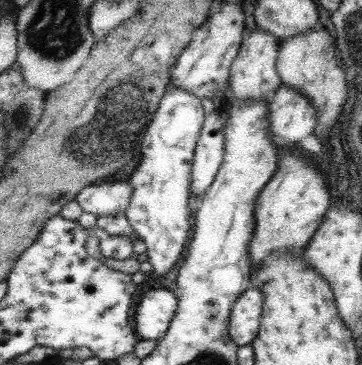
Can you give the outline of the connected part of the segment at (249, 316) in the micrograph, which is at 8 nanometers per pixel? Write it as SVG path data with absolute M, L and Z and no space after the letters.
M250 286L231 306L227 333L236 346L250 345L259 332L259 320L263 310L263 296Z

